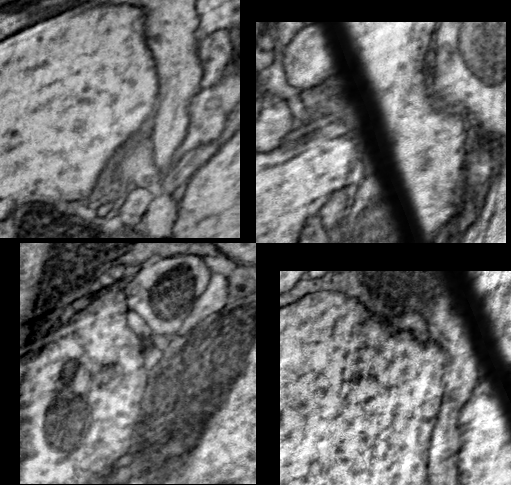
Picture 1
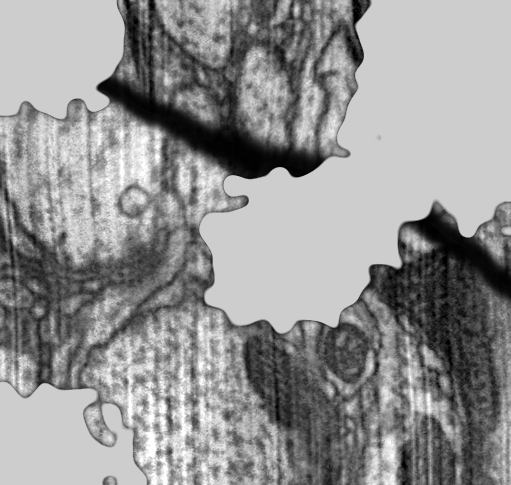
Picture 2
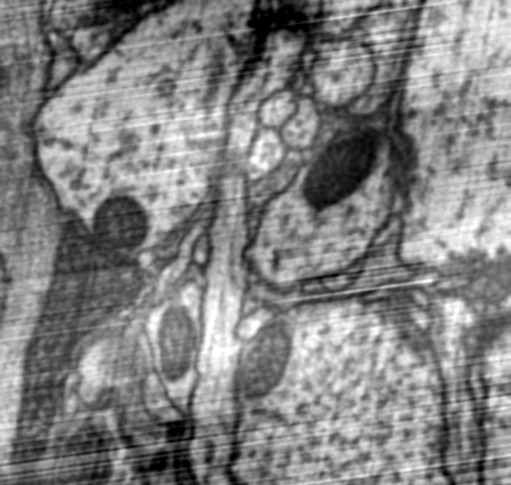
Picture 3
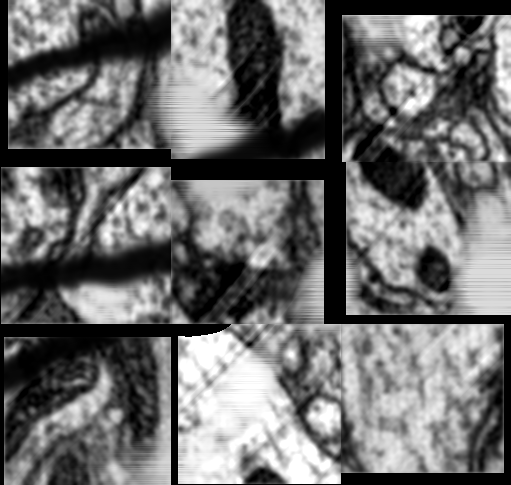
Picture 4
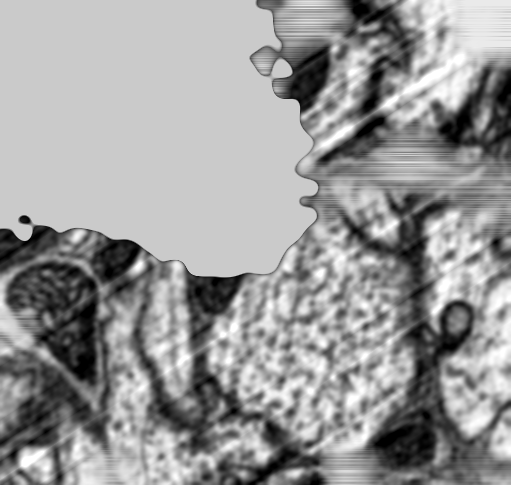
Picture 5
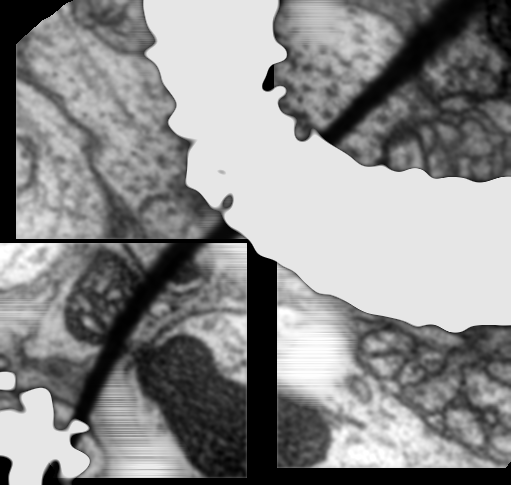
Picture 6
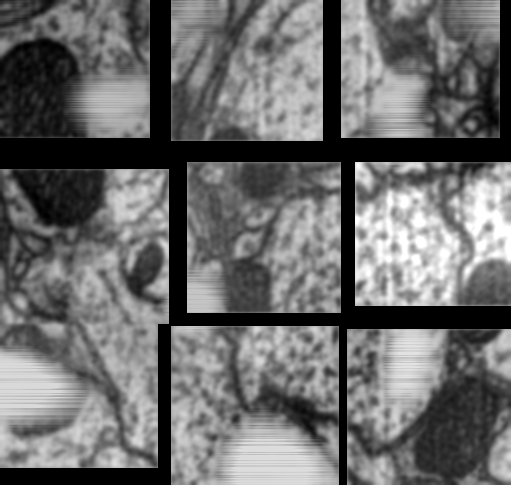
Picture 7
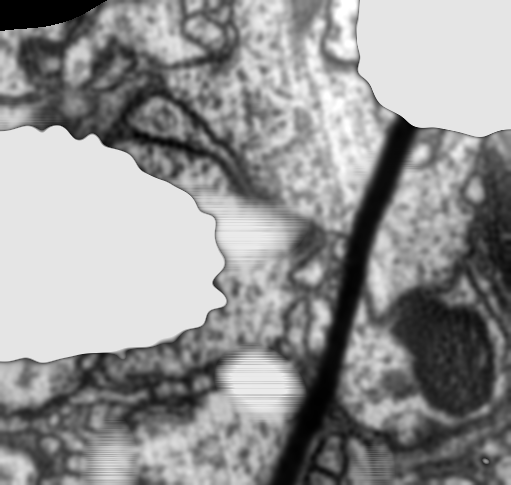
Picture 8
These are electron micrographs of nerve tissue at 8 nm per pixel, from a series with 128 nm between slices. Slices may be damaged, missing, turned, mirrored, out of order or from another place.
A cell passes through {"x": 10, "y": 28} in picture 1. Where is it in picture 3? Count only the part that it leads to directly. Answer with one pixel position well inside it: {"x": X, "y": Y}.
{"x": 90, "y": 42}

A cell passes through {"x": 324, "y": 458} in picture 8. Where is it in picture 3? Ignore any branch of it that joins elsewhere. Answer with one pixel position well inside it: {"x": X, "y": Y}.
{"x": 274, "y": 113}

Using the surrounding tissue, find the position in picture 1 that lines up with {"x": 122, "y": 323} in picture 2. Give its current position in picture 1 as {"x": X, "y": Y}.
{"x": 414, "y": 309}

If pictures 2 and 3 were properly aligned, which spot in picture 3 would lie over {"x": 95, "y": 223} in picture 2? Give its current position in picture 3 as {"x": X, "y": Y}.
{"x": 448, "y": 253}

